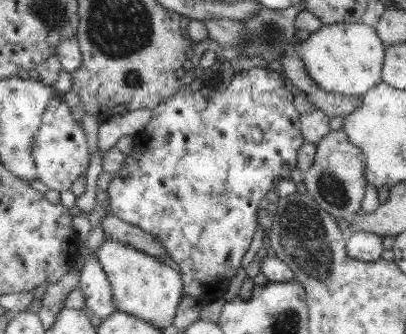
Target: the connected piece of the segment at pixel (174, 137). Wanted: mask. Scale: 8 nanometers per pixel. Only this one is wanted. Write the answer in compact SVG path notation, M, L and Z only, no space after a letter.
M253 67L249 70L235 72L233 79L215 84L215 88L203 86L199 90L192 90L184 86L173 96L159 103L152 110L152 120L148 126L134 137L133 152L125 158L123 168L115 174L109 182L107 195L109 195L110 212L117 215L123 222L141 227L145 232L155 236L157 241L167 247L167 255L179 265L183 283L182 294L192 296L197 302L205 304L222 299L226 293L231 278L235 276L243 256L250 248L253 236L257 232L257 211L259 201L265 198L269 191L273 191L273 182L286 179L297 169L297 156L299 148L305 143L301 133L300 115L293 102L293 88L288 84L284 74L279 74L277 69L268 70L266 67Z

